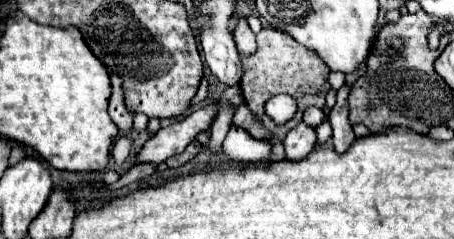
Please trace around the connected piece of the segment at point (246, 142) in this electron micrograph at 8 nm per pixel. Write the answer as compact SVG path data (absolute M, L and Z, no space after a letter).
M231 126L223 142L223 152L241 164L263 164L269 160L271 146L265 140L251 138L243 128Z

